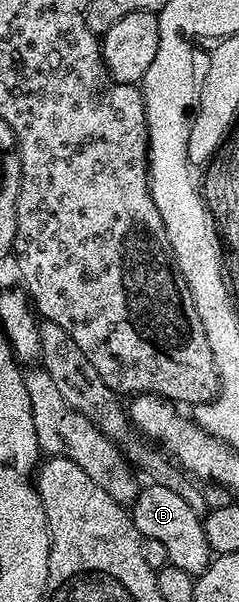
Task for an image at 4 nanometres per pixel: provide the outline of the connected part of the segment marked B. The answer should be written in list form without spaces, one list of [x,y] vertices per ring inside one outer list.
[[[157,486],[140,488],[129,505],[129,512],[140,537],[165,543],[167,560],[173,567],[181,567],[181,571],[198,575],[211,566],[213,554],[205,539],[201,517],[176,492]]]

